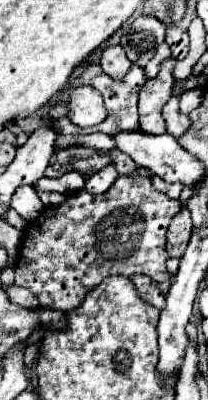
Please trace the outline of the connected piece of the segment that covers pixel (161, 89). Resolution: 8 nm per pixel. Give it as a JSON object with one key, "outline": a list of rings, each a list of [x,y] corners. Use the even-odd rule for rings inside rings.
{"outline":[[[165,58],[159,66],[159,74],[155,78],[149,78],[141,92],[139,92],[139,126],[143,132],[151,134],[163,134],[165,132],[165,122],[161,116],[163,104],[171,98],[173,94],[173,66],[177,58]]]}

